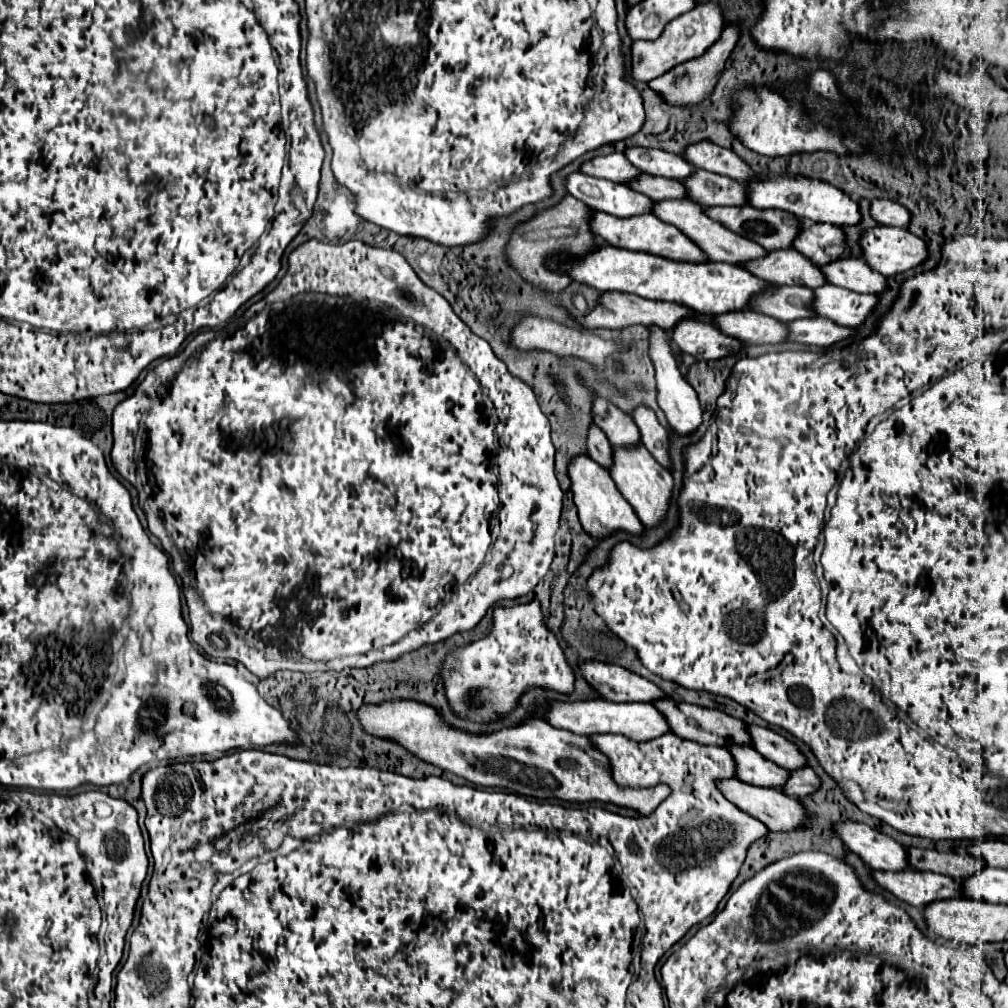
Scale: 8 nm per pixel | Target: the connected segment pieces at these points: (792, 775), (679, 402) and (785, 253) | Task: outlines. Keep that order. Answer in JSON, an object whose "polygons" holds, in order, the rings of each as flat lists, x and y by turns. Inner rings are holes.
{"polygons":[[[803,766,789,772,789,778,783,784,783,792,787,792,787,796,797,798,797,796,811,794,817,786,819,786,817,774,809,766]],[[655,324,649,326,649,358,653,360,653,366,657,372,657,402,659,402,661,410,665,412,671,428,675,428,677,434,691,434,701,424,699,398,697,398,697,392,693,390,693,386,679,372,675,354,671,350,669,332,663,328,657,328]],[[793,248,771,250,757,260,749,260,747,264,743,264,743,268,749,270,753,276,775,284,795,284,807,288,817,288,825,284,819,266]]]}

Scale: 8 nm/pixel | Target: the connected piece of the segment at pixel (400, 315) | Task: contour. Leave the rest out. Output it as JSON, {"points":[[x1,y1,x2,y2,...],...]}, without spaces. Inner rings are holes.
{"points":[[313,238,313,240,309,240,309,242,305,242,305,244,301,244,301,246,299,246,299,248,295,248,295,250,293,250,293,252,291,252,291,254,289,254,289,268,287,268,287,272,285,272,285,276,283,276,283,278,281,278,281,282,279,282,279,286,277,286,277,288,275,288,275,290,271,290,271,292,269,292,269,294,267,294,267,296,265,296,265,298,263,298,263,300,259,300,259,302,257,302,257,304,253,304,253,306,251,306,251,308,247,308,247,310,245,310,245,314,243,314,243,318,233,318,233,320,229,320,229,322,227,322,227,324,225,324,225,326,223,326,223,328,219,328,219,330,207,330,207,332,199,332,199,334,197,334,197,336,195,336,195,338,193,338,193,340,191,340,191,342,189,342,189,344,187,344,187,346,185,346,185,350,183,350,183,352,181,352,181,354,175,354,175,356,173,356,173,358,167,358,167,360,163,360,163,362,161,362,161,364,159,364,159,366,155,366,155,368,153,368,153,370,149,370,149,374,147,374,147,376,145,376,145,380,143,380,143,382,141,382,141,384,139,384,139,386,137,386,137,388,135,388,135,392,133,392,133,396,129,396,129,398,125,398,125,400,123,400,123,402,119,402,119,404,117,404,117,408,115,408,115,414,113,414,113,438,115,438,115,442,113,442,113,450,111,450,111,458,113,458,113,464,115,464,115,468,117,468,117,472,119,472,119,474,121,474,121,476,123,476,123,478,125,478,125,480,129,480,129,482,131,482,131,484,133,484,133,486,135,486,135,488,137,488,137,492,139,492,139,506,141,506,141,508,143,508,143,510,145,510,145,514,147,514,147,522,149,522,149,530,151,530,151,532,153,532,153,534,155,534,155,536,157,536,157,538,159,538,159,540,161,540,161,546,163,546,163,538,169,538,169,540,171,540,171,542,173,542,173,546,175,546,175,550,179,550,179,554,181,554,181,562,177,562,177,564,175,564,175,566,177,566,177,568,175,568,175,572,177,572,177,574,179,574,179,576,181,576,181,578,183,578,183,594,185,594,185,600,187,600,187,606,189,606,189,612,191,612,191,638,193,638,193,640,195,640,195,642,197,642,197,644,199,644,199,646,201,646,201,648,203,648,203,650,205,650,205,654,207,654,207,656,211,656,211,658,233,658,233,660,237,660,237,662,241,662,241,664,245,664,245,666,247,666,247,670,249,670,249,672,253,672,253,674,255,674,255,676,259,676,259,678,265,678,265,676,269,676,269,674,271,674,271,672,277,672,277,670,297,670,297,672,317,672,317,670,345,670,345,668,365,668,365,666,367,666,367,664,375,664,375,660,393,660,393,658,399,658,399,656,401,656,401,654,407,654,407,652,411,652,411,650,415,650,415,648,421,648,421,646,425,646,425,644,431,644,431,642,439,642,439,640,445,640,445,638,449,638,449,636,453,636,453,634,459,634,459,632,465,632,465,630,473,630,473,628,475,628,475,626,477,626,477,624,479,624,479,622,481,622,481,620,483,620,483,616,485,616,485,614,487,614,487,610,489,610,489,608,491,608,491,606,493,606,493,604,495,604,495,602,497,602,497,600,515,600,515,598,519,598,519,596,525,596,525,594,529,594,529,592,531,592,531,590,533,590,533,588,535,588,535,586,537,586,537,582,539,582,539,580,541,580,541,578,543,578,543,576,545,576,545,574,547,574,547,570,549,570,549,566,551,566,551,560,553,560,553,552,555,552,555,534,557,534,557,530,559,530,559,520,561,520,561,508,563,508,563,492,561,492,561,488,559,488,559,480,557,480,557,476,555,476,555,468,553,468,553,462,555,462,555,448,553,448,553,444,551,444,551,430,549,430,549,420,547,420,547,418,545,418,545,416,543,416,543,412,541,412,541,408,539,408,539,404,537,404,537,400,535,400,535,394,533,394,533,390,531,390,531,386,529,386,529,384,525,384,525,382,523,382,523,380,521,380,521,378,517,378,517,376,513,376,513,374,511,374,511,372,509,372,509,370,507,370,507,366,505,366,505,362,501,362,501,360,499,360,499,358,497,358,497,356,495,356,495,354,493,354,493,350,491,350,491,346,489,346,489,344,487,344,487,342,483,342,483,340,481,340,481,338,479,338,479,336,475,336,475,334,473,334,473,332,471,332,471,330,469,330,469,326,467,326,467,324,465,324,465,322,463,322,463,320,461,320,461,318,459,318,459,316,457,316,457,314,455,314,455,312,453,312,453,308,451,308,451,304,449,304,449,302,447,302,447,300,445,300,445,298,443,298,443,296,441,296,441,294,439,294,439,292,435,292,435,290,433,290,433,288,431,288,431,286,427,286,427,284,425,284,425,282,421,282,421,280,419,280,419,276,417,276,417,274,415,274,415,272,413,272,413,268,411,268,411,266,409,266,409,264,407,264,407,260,405,260,405,258,403,258,403,256,401,256,401,254,399,254,399,252,393,252,393,250,383,250,383,248,375,248,375,246,371,246,371,244,365,244,365,242,361,242,361,240,353,240,353,242,347,242,347,244,323,244,323,242,319,242,319,240,315,240,315,238],[495,520,499,520,499,522,501,522,501,534,499,534,499,536,497,536,497,540,495,540,495,542,493,542,493,544,491,544,491,540,493,540,493,538,491,538,491,522,495,522],[489,546,491,546,491,560,489,560,489,562,487,562,487,564,485,564,485,574,475,574,475,572,479,572,479,570,481,570,481,568,483,568,483,560,485,560,485,556,487,556,487,550,489,550]]}

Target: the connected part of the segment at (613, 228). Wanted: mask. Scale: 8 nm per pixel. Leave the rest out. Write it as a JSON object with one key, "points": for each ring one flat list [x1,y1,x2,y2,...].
{"points":[[593,210,589,230,595,236,603,238,603,242,607,242,611,246,617,246,617,248,651,252,655,256,671,256,671,260,705,260,703,252,683,232,679,232,675,226,671,226,667,222,661,222,657,216,651,216,651,214,619,218,619,216,611,216,607,212]]}

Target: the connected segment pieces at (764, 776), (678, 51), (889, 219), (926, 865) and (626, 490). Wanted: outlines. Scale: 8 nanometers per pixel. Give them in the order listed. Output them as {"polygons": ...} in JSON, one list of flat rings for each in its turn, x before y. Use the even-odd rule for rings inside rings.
{"polygons":[[[729,744,727,752,735,760,735,776,741,782,771,788,771,786,783,784,783,776,787,776,787,770,769,762,767,758,757,754,751,746]],[[709,2,709,4,699,4,693,10,681,14,679,18,671,20,665,26,663,36,659,36,653,42,645,42,645,40,635,40,631,44,631,76,637,82,651,82,659,76,663,76,665,72,669,72,671,68,675,68,677,64,683,64,691,58,697,58,705,52,705,48,709,48,723,32,723,16,717,4]],[[875,198,869,212,877,224,885,224,885,226,907,226,911,218,907,208,903,208,893,200,883,200,883,198]],[[907,848,907,862,913,870,937,872,955,880,963,880,983,866,983,860,975,860,971,854,963,856,957,852,939,852,923,848]],[[641,442,627,448,623,446,611,446,611,448,613,448,613,462,609,466,609,474,615,480,619,492,633,506,635,514,645,526,657,526,663,520,667,512,667,502,671,498,671,488,673,488,671,474,651,456,651,452]]]}

